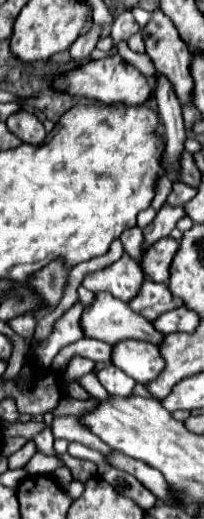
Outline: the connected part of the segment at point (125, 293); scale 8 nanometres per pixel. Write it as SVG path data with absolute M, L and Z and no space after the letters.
M123 253L123 257L113 265L105 267L103 271L87 275L83 279L83 287L93 293L107 291L113 297L129 303L139 295L143 281L145 281L145 273L139 267L139 263L131 259L127 253Z

